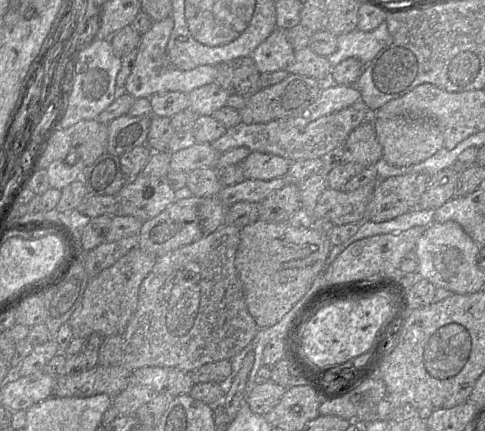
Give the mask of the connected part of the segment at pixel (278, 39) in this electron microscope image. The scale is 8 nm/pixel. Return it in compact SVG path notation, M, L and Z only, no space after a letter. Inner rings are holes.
M275 28L251 54L261 74L284 71L292 61L294 49L286 38L286 32Z

